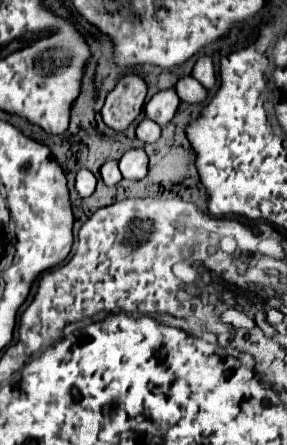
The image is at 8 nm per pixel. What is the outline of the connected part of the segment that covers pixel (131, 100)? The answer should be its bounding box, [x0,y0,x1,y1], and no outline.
[101,76,147,132]

